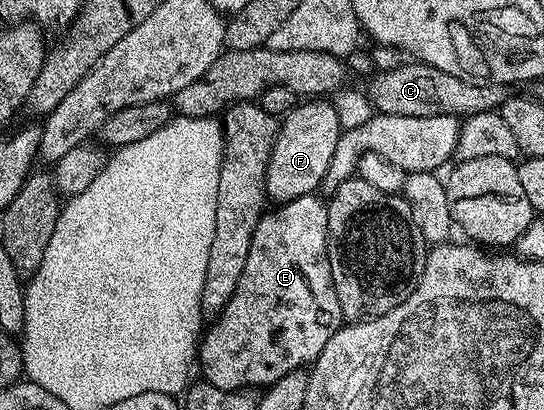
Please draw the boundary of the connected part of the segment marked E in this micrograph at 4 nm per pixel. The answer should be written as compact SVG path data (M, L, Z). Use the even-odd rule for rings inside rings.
M309 194L306 196L299 196L298 198L294 198L293 200L285 200L279 206L273 207L276 208L273 210L265 211L264 215L261 216L260 221L258 222L258 226L254 230L254 238L250 242L250 254L246 254L246 266L242 270L242 278L238 278L238 282L236 283L236 289L234 290L234 294L230 299L228 299L228 304L224 307L224 311L219 313L216 325L213 326L212 329L205 331L202 336L202 343L198 348L198 368L200 364L200 368L204 371L203 379L207 381L209 384L213 384L216 388L221 388L222 390L226 390L227 392L234 392L237 390L247 389L249 386L256 386L252 384L262 384L261 386L269 386L274 383L278 383L284 375L290 375L295 373L297 370L303 369L305 366L311 365L319 356L322 354L322 350L326 346L326 342L330 342L330 338L334 338L334 334L340 329L342 326L342 313L340 311L340 303L338 302L338 294L334 290L334 282L332 281L332 271L330 270L330 262L328 261L328 206L327 203L322 199L319 200L319 195Z

